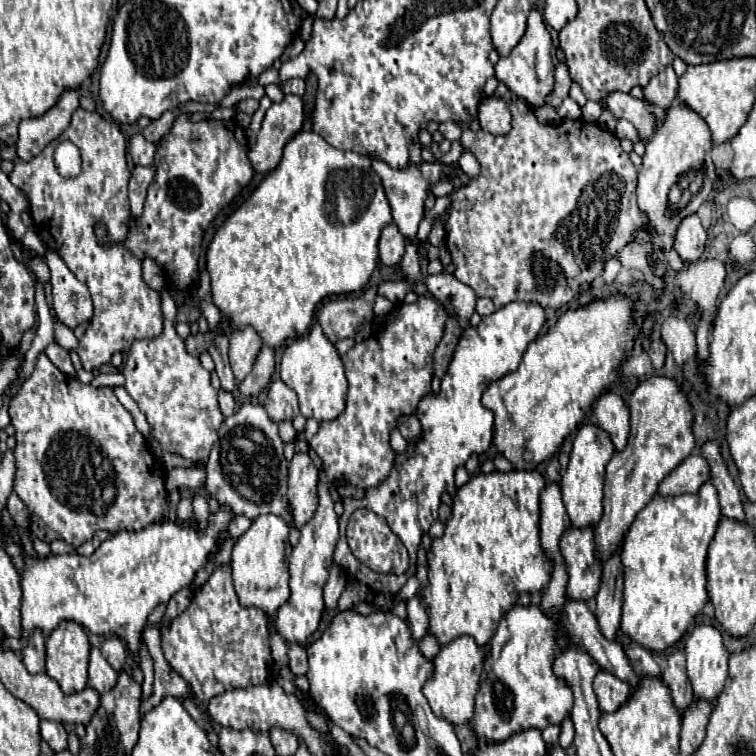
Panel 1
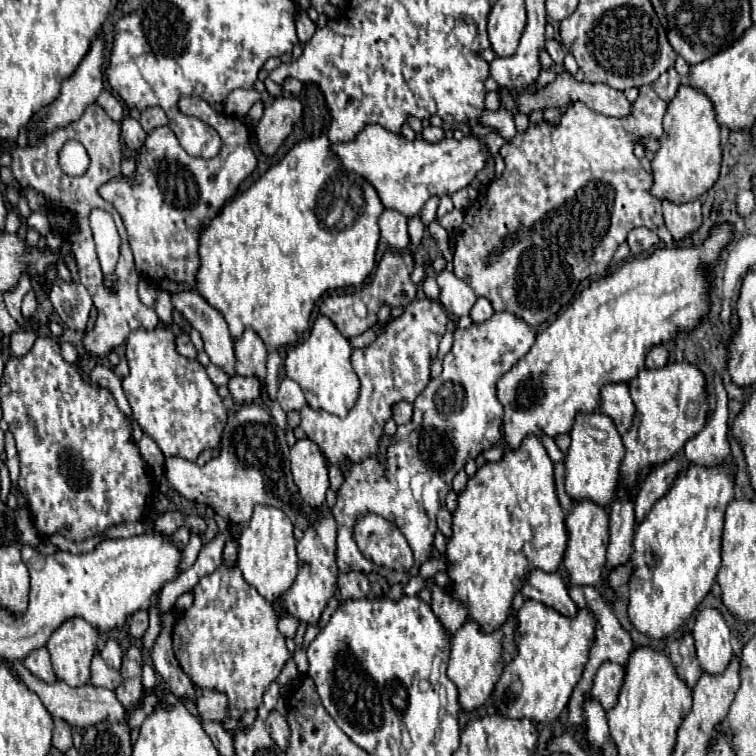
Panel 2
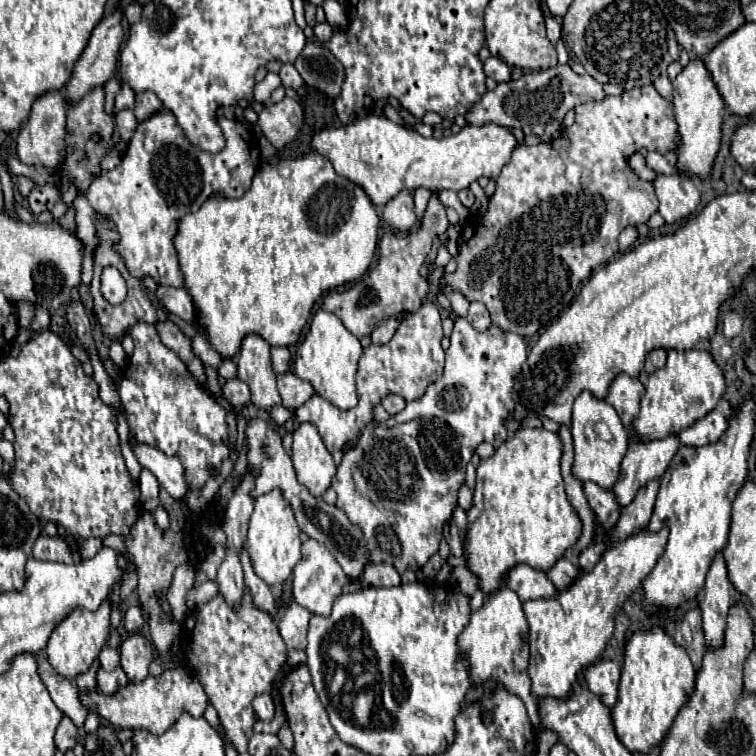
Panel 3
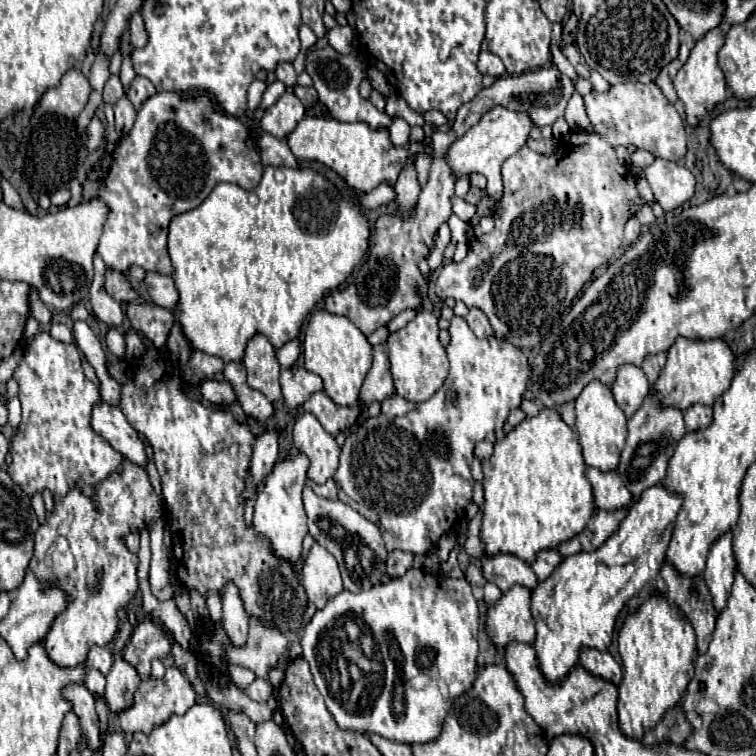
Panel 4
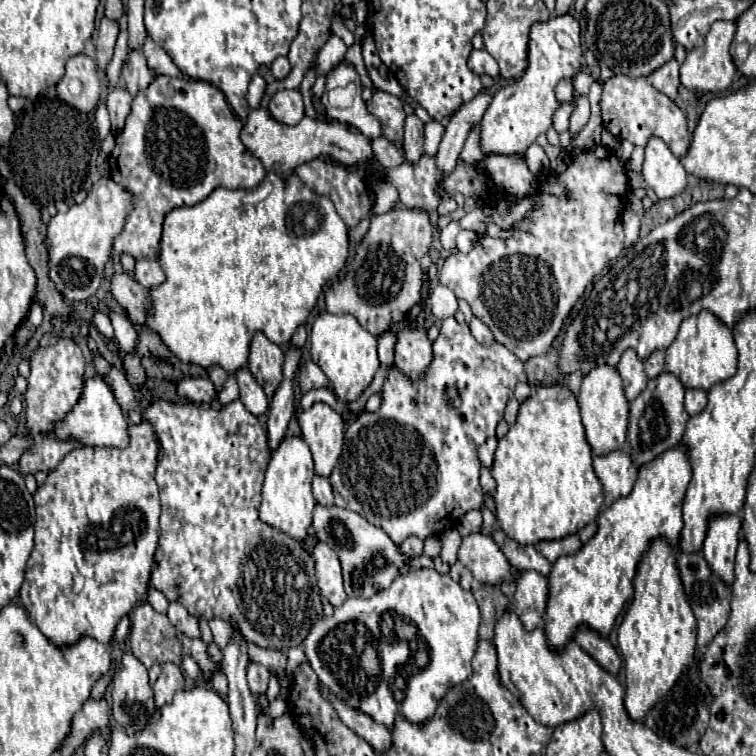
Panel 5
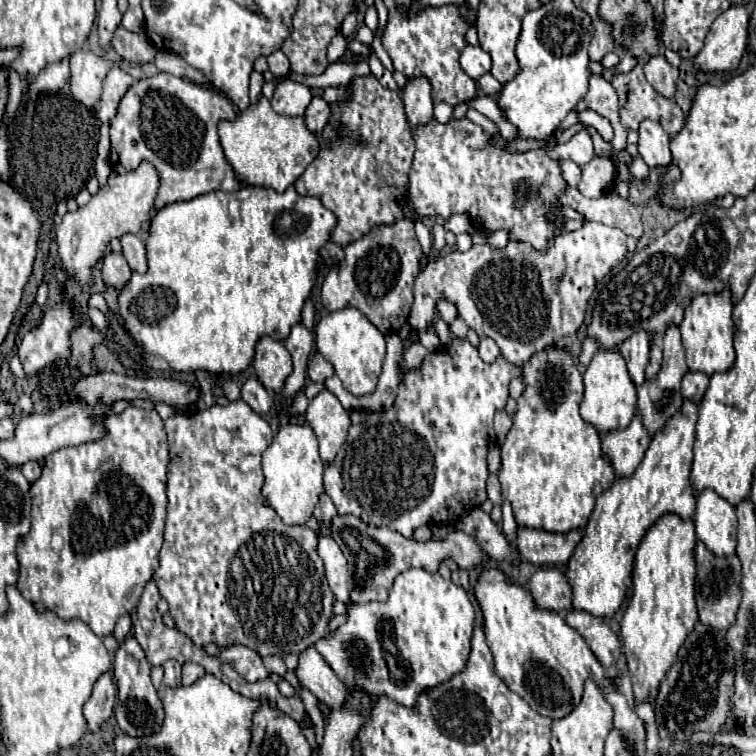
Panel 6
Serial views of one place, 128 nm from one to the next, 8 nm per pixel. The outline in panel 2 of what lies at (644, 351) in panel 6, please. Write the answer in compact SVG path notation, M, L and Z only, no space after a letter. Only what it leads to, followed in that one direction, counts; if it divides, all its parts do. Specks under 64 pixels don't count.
M624 382L606 384L602 388L602 404L600 404L600 410L604 414L608 414L614 420L618 432L624 434L630 428L630 424L634 420L634 412L636 412L634 402L630 398L628 384L624 384Z

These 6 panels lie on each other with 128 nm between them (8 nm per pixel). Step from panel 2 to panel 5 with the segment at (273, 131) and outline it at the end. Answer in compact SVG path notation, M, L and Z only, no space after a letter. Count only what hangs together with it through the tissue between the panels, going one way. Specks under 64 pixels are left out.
M286 88L278 90L272 96L272 102L268 108L278 122L288 126L298 124L304 116L304 102L302 102L300 90L286 90Z

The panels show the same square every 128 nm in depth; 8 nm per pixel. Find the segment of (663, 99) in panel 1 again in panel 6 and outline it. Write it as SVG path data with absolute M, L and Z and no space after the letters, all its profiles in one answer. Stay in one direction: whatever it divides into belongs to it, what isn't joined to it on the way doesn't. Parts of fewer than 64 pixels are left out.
M664 54L650 56L650 60L644 64L644 74L650 86L660 92L664 98L672 98L676 92L676 80L678 80L678 70L670 66L664 58Z

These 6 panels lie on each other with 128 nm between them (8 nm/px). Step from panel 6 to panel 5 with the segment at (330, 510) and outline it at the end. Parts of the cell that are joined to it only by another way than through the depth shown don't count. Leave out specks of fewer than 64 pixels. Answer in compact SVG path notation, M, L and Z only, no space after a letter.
M316 476L314 482L312 482L312 488L314 488L314 496L316 496L316 500L320 504L324 504L324 506L332 506L334 504L334 496L332 496L332 488L330 488L328 478Z

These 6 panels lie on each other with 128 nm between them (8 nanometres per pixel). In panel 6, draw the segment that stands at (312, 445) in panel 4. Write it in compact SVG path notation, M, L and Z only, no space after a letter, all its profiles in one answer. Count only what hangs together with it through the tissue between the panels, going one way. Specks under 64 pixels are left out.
M322 390L314 400L310 400L306 418L318 436L322 460L332 462L348 436L350 428L348 410L342 408L340 400L332 392Z

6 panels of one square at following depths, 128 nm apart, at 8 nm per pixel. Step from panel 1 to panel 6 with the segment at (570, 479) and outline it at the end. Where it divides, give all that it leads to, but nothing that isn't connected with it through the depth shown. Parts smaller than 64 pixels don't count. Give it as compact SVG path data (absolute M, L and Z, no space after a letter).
M600 348L596 356L592 358L590 366L584 372L584 400L580 404L580 414L586 422L590 422L594 428L598 428L602 434L626 428L636 412L636 386L632 384L632 378L626 368L626 360L620 356L618 348L604 350Z

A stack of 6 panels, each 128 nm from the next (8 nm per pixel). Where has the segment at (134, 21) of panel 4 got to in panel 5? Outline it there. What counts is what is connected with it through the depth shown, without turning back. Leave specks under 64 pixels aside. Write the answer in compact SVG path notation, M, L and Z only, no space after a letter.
M146 38L146 42L144 42L144 54L146 54L146 58L148 58L148 68L150 68L152 72L182 78L180 68L176 68L176 64L172 62L172 58L170 58L158 44L154 44L152 38Z

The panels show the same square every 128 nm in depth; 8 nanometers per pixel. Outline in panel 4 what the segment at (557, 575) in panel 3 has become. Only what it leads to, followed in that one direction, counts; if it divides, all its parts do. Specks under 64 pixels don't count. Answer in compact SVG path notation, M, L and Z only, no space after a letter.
M542 550L542 552L538 552L534 562L530 564L530 568L536 574L538 582L544 582L554 572L554 568L560 564L560 560L562 560L562 556L556 550Z

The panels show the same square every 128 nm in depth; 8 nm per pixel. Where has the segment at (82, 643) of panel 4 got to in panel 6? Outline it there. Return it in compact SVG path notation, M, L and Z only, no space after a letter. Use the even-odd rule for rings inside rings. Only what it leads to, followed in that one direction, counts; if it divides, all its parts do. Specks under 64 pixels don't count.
M128 406L124 412L120 414L112 414L104 420L104 430L106 434L100 440L92 440L92 442L84 442L78 446L64 446L52 454L46 456L46 464L42 468L42 474L36 482L32 482L30 486L30 498L32 498L32 526L28 530L28 534L24 538L18 540L18 564L20 564L20 576L16 582L16 588L22 592L22 596L30 602L34 602L40 610L48 608L54 614L58 614L62 620L72 620L72 618L80 618L82 622L86 622L96 636L108 636L114 630L114 624L118 622L118 618L126 612L132 612L142 596L142 590L146 586L146 582L152 578L152 572L156 570L158 564L158 552L162 548L162 534L164 534L164 518L166 518L166 466L170 462L170 452L168 452L168 440L166 440L166 432L164 432L164 422L158 416L158 412L154 408L146 410L146 408L134 408ZM60 534L64 540L62 550L54 550L50 546L52 536Z

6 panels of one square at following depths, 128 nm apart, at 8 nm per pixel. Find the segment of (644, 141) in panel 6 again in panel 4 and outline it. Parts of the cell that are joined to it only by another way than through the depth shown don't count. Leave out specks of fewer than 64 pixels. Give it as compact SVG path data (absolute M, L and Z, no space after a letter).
M656 158L650 166L644 168L644 174L656 202L660 202L666 212L674 210L694 196L696 180L686 166L680 166L672 160Z

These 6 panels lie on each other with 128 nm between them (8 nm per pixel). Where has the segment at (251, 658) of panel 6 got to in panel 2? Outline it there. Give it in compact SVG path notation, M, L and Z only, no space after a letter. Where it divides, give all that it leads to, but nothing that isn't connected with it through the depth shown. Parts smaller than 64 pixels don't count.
M270 710L270 714L266 716L266 726L268 726L268 732L270 732L272 740L274 740L282 750L286 750L290 730L288 730L288 724L286 724L284 716L282 716L280 712L276 712L276 710Z

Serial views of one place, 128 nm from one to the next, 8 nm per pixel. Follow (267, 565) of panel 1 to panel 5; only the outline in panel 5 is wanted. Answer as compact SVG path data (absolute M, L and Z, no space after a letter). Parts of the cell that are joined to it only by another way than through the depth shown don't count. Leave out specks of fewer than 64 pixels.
M286 436L272 452L268 468L266 468L266 480L262 486L262 506L260 506L260 520L266 524L290 534L296 540L306 538L306 530L312 524L312 510L316 506L316 500L312 496L312 478L314 462L312 452L302 436Z

